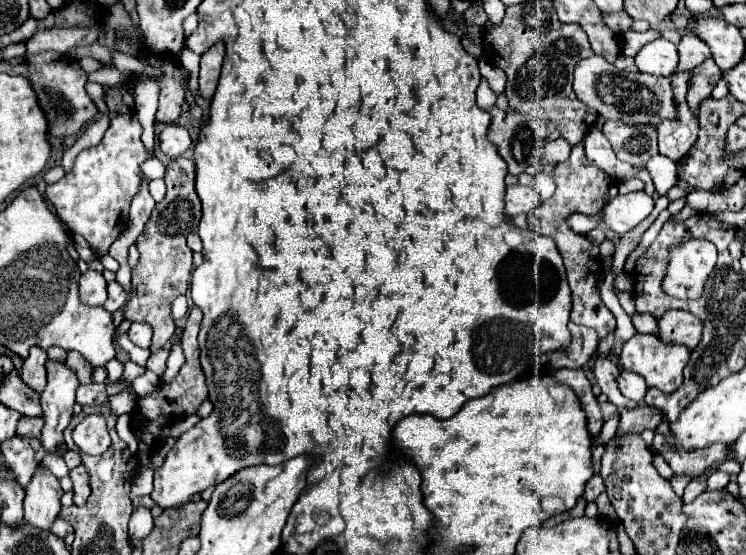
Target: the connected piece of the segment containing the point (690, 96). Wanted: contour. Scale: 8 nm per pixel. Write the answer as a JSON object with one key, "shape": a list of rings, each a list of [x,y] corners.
{"shape":[[[713,59],[703,61],[703,65],[697,65],[691,71],[691,87],[687,93],[687,105],[691,111],[697,113],[699,103],[711,95],[715,83],[719,79],[721,79],[721,69],[715,65]]]}

